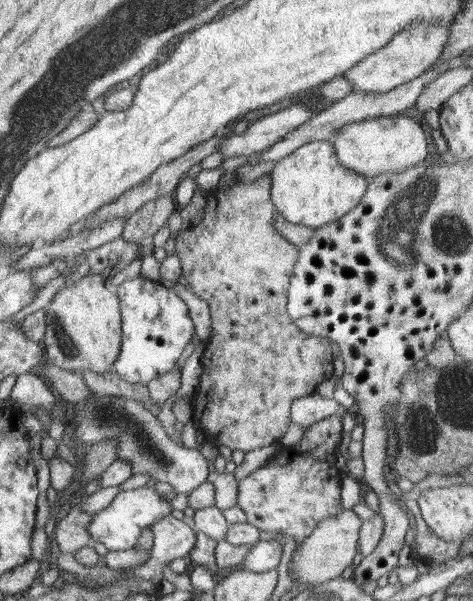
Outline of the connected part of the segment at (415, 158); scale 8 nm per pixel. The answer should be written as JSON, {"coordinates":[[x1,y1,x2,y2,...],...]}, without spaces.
{"coordinates":[[403,113,364,119,338,129,332,144,341,165,368,179,380,173,403,173,427,157,427,141,421,127]]}

